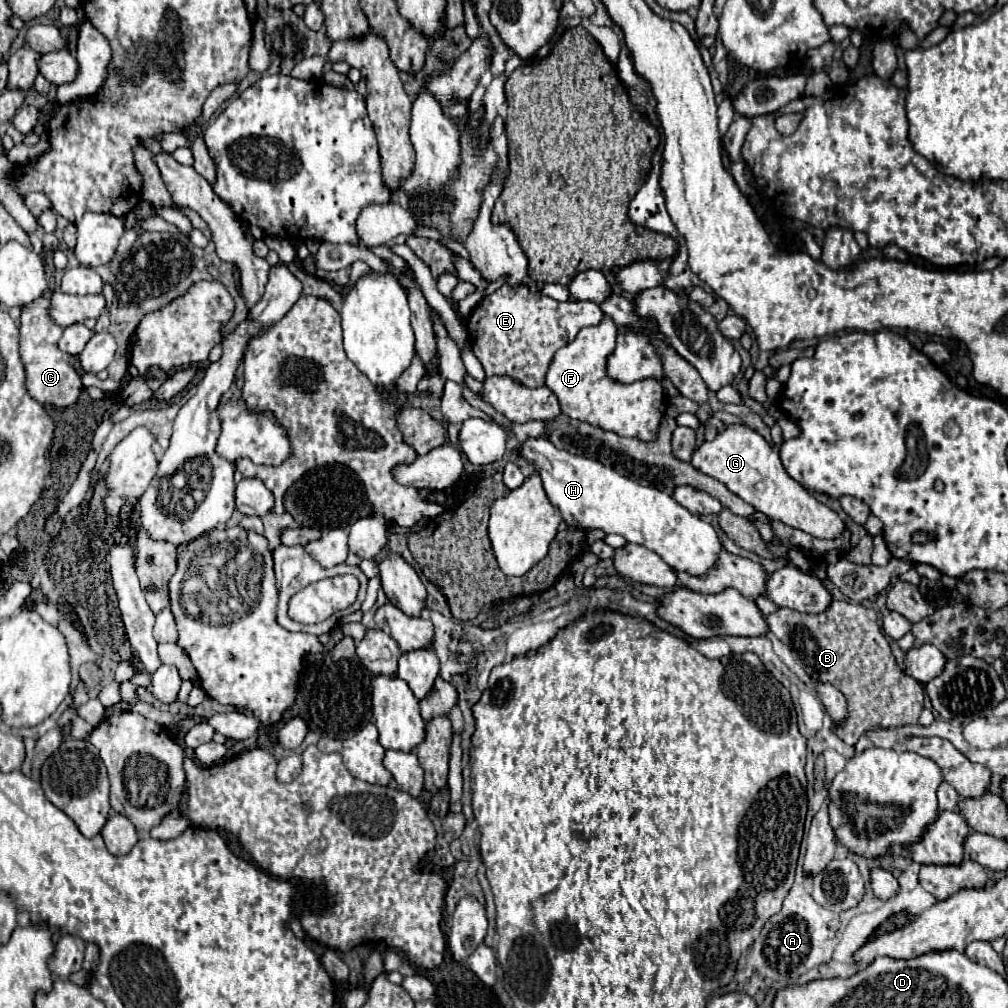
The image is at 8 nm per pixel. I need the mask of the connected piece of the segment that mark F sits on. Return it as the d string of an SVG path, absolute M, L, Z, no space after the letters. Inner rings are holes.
M605 315L605 319L599 325L581 329L575 341L571 341L569 345L561 347L555 353L553 363L547 371L547 387L557 395L561 411L565 415L581 419L605 431L613 431L621 437L651 441L655 439L659 421L667 407L661 381L647 379L647 381L635 381L631 385L611 381L605 373L605 363L607 355L615 349L615 337L617 337L617 325L609 315Z

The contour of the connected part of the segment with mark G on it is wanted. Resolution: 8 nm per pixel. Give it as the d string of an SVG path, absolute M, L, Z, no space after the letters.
M727 425L713 441L703 441L701 447L693 451L691 465L701 473L725 483L731 493L739 495L769 519L777 519L817 539L837 539L837 535L843 531L843 521L839 515L819 503L797 481L793 481L785 473L779 453L757 431L745 425Z

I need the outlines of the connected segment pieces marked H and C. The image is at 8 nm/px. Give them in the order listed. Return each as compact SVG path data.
M545 439L525 441L521 457L535 465L549 501L563 513L567 525L623 535L629 543L645 545L675 571L685 571L691 577L705 579L717 567L723 545L713 525L689 513L671 495L655 487L643 487L595 459L561 451Z
M41 295L21 309L21 359L27 373L27 391L43 405L67 407L73 405L83 389L81 377L69 365L69 355L57 347L63 327L49 319L49 299Z

